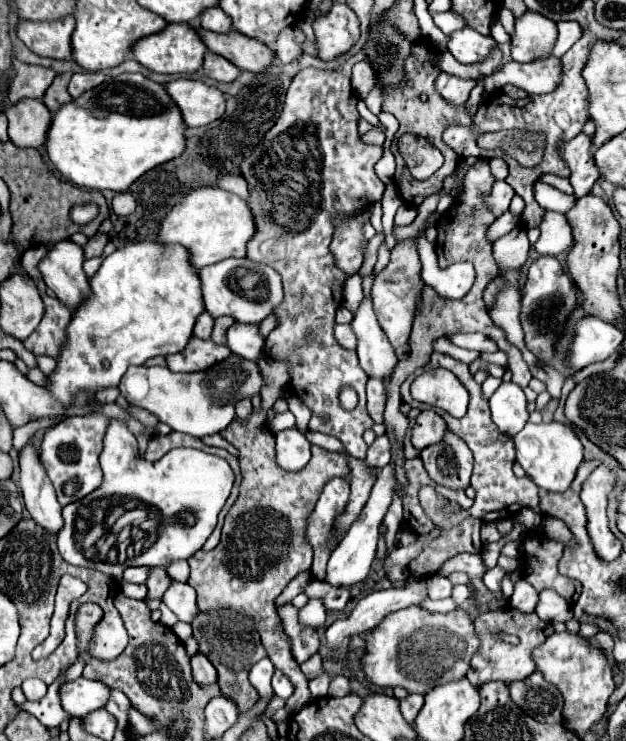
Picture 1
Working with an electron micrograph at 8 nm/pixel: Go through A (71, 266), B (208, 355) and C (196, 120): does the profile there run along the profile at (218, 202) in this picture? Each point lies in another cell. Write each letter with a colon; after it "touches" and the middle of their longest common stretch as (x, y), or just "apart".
A: apart
B: apart
C: apart

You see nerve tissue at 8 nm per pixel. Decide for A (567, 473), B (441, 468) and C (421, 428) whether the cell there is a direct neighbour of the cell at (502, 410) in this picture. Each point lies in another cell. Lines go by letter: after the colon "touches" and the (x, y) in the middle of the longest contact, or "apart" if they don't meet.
A: touches (519, 430)
B: apart
C: apart

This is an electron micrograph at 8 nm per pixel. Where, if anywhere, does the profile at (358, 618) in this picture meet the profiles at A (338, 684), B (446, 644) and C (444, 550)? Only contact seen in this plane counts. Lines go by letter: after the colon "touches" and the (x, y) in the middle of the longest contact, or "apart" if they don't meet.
A: apart
B: touches (390, 613)
C: touches (418, 575)

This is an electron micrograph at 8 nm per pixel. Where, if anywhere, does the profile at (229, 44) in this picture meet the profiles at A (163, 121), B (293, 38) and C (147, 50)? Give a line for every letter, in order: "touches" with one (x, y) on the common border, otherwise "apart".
A: apart
B: touches (275, 53)
C: touches (201, 38)

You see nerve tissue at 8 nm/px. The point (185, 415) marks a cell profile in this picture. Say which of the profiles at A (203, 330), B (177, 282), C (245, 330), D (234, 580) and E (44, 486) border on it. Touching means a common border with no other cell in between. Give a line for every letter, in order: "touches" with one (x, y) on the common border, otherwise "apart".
A: apart
B: touches (126, 371)
C: touches (244, 358)
D: touches (262, 377)
E: apart

